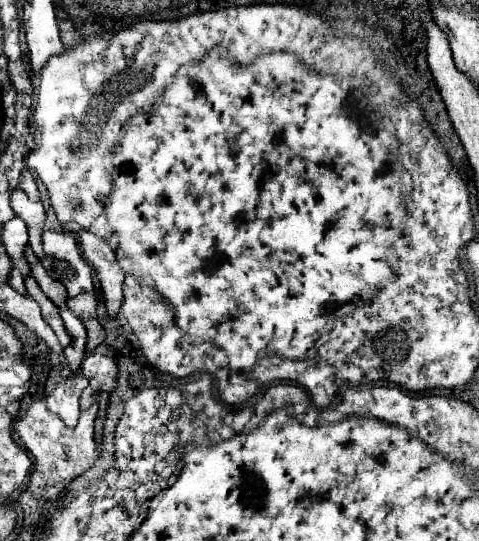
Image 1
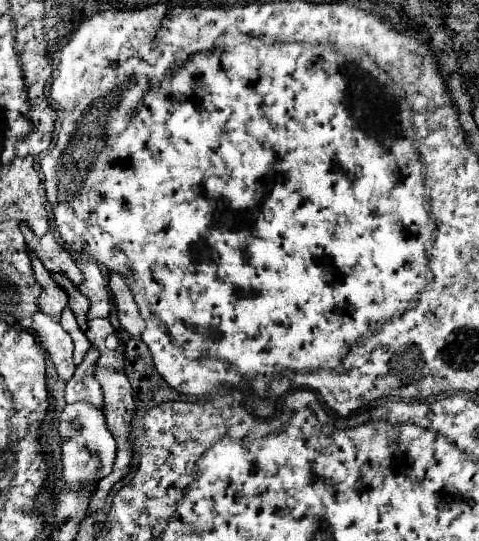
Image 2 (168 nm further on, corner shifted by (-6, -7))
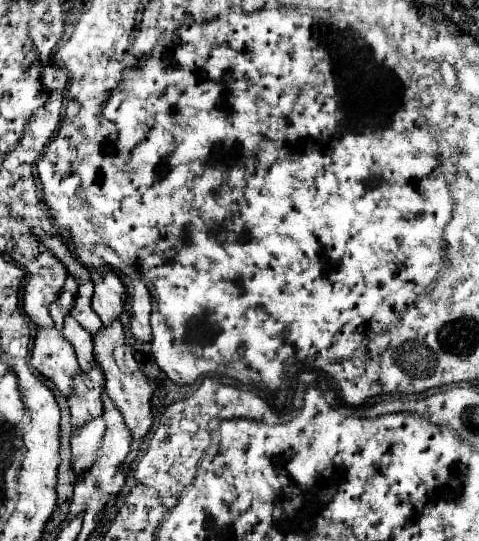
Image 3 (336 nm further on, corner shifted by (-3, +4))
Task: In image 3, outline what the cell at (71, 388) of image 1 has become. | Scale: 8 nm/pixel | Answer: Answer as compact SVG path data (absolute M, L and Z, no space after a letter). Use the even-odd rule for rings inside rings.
M96 418L72 434L70 442L72 442L72 458L74 458L76 474L86 472L96 462L104 430L106 430L106 426L104 426L102 418Z

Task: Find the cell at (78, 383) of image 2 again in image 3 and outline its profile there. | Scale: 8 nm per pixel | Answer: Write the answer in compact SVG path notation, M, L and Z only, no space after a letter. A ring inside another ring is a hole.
M94 366L88 374L78 374L74 378L74 394L68 398L72 412L72 428L80 428L88 420L102 416L102 392L104 392L104 374Z

